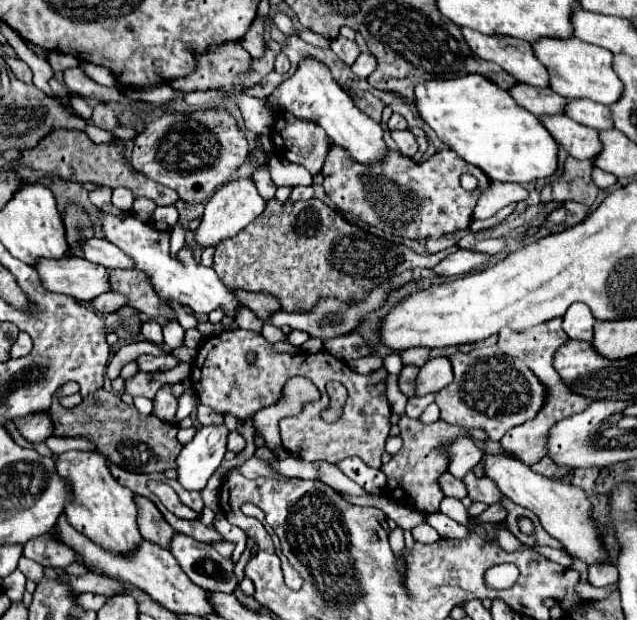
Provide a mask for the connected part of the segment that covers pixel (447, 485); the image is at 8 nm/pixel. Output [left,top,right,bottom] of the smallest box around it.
[439,473,467,499]

